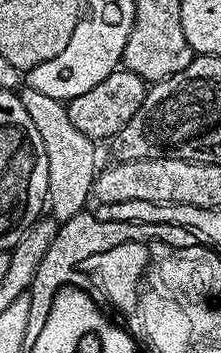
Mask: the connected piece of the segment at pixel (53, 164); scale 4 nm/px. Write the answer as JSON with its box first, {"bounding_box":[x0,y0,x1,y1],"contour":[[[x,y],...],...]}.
{"bounding_box":[20,87,99,223],"contour":[[[26,87],[20,93],[24,103],[24,111],[28,111],[28,119],[32,119],[32,124],[36,127],[36,132],[40,134],[40,143],[44,143],[44,155],[48,155],[48,191],[46,192],[46,205],[49,216],[61,223],[80,215],[87,208],[86,200],[91,200],[94,192],[94,179],[99,172],[98,153],[96,143],[88,139],[88,135],[82,134],[72,124],[72,119],[68,119],[66,110],[67,102],[51,99],[41,91]]]}

